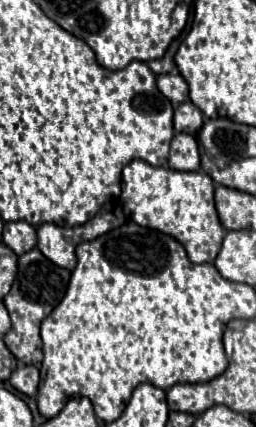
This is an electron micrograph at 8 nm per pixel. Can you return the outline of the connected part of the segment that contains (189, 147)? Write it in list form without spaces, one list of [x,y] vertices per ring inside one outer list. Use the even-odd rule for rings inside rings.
[[[175,134],[171,140],[169,168],[173,170],[199,170],[199,146],[191,134]]]

